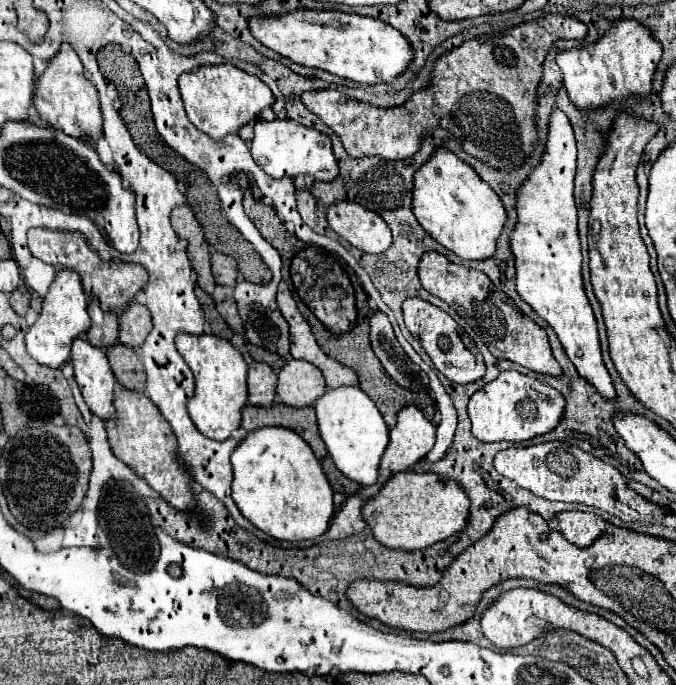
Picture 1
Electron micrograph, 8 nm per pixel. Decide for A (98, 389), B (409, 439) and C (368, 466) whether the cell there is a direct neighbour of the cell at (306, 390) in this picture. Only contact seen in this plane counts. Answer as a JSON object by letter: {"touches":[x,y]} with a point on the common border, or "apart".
{"A":"apart","B":"apart","C":{"touches":[320,396]}}

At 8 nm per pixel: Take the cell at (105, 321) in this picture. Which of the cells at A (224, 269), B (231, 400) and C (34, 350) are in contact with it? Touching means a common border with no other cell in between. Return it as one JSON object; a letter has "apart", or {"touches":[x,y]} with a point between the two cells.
{"A":"apart","B":"apart","C":{"touches":[88,316]}}

